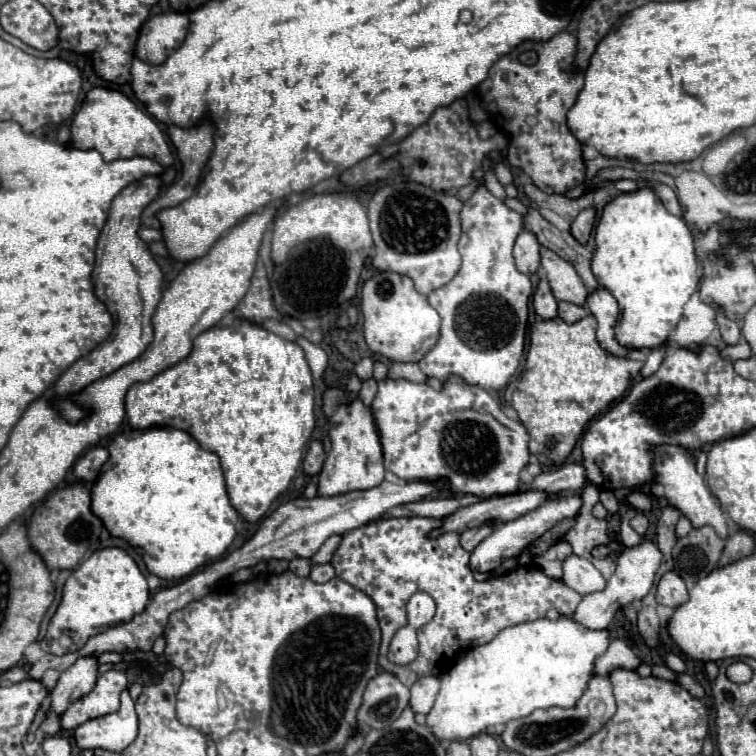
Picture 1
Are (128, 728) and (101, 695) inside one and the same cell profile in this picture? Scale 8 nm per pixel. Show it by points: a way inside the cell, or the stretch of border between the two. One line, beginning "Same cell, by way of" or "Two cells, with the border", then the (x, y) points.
Two cells, with the border (71, 733), (78, 726), (84, 724), (84, 722), (88, 722), (88, 720), (117, 712), (120, 707), (120, 694), (127, 689)

